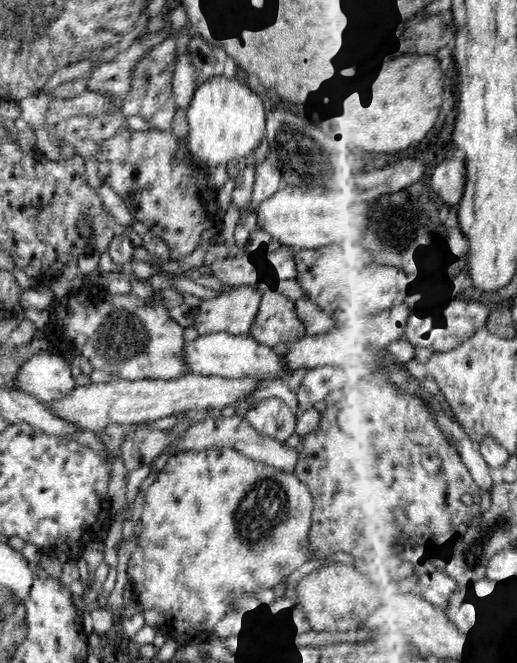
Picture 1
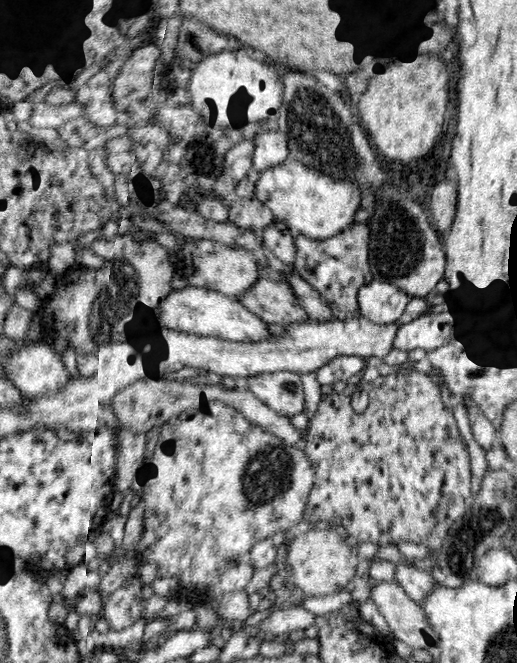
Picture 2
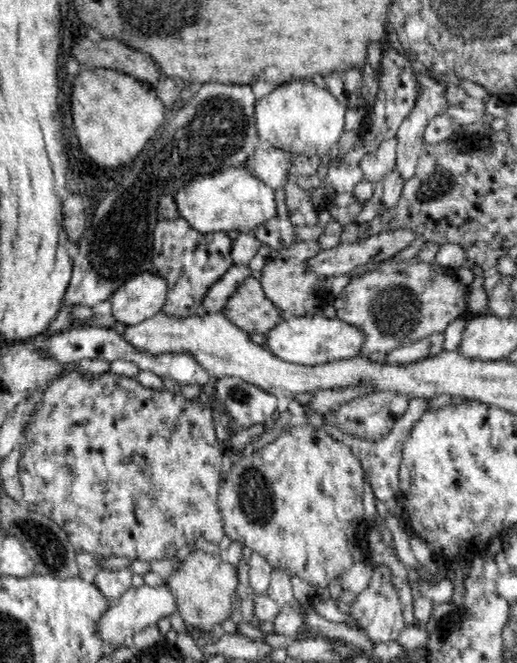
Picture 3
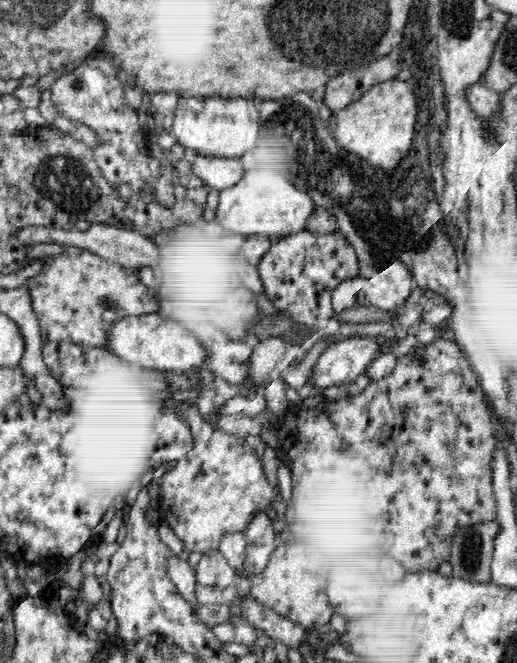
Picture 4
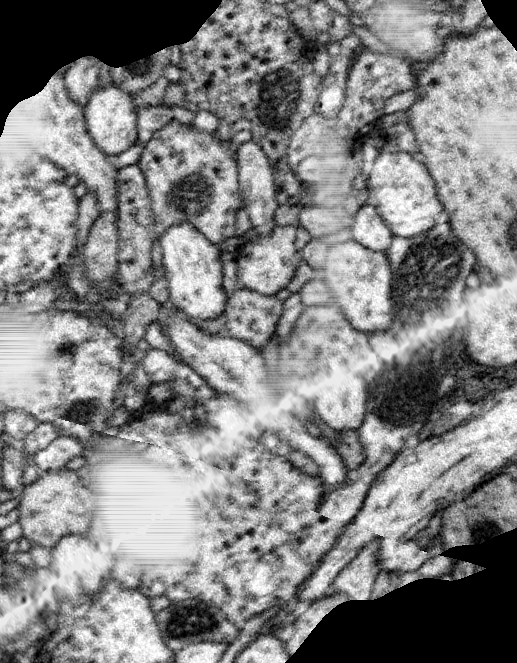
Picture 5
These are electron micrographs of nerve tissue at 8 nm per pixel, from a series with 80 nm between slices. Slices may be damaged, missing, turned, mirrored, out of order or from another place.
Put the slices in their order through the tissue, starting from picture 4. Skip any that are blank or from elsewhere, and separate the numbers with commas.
4, 5, 3, 2, 1

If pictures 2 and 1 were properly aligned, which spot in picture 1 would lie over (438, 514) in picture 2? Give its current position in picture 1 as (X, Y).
(447, 521)

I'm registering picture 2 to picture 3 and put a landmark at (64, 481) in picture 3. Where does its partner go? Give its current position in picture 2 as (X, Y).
(433, 470)

